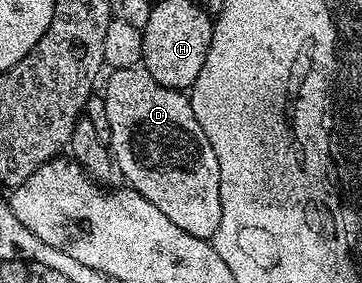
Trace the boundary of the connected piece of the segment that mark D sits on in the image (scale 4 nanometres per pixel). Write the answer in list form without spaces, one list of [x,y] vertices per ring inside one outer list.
[[[142,67],[117,69],[107,81],[107,93],[102,94],[105,115],[109,115],[109,148],[115,158],[115,168],[130,188],[136,189],[153,207],[169,218],[169,223],[181,227],[194,237],[214,238],[221,223],[221,171],[217,167],[217,155],[193,115],[190,96],[186,92],[161,87],[153,75]]]

